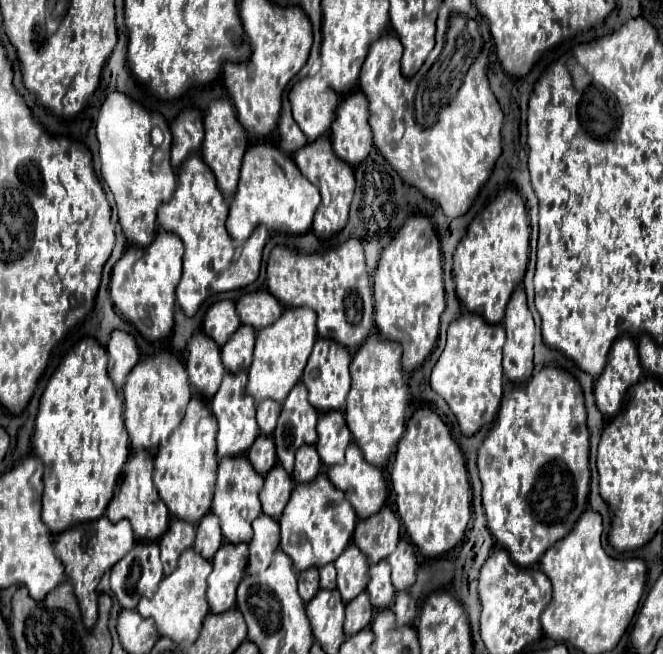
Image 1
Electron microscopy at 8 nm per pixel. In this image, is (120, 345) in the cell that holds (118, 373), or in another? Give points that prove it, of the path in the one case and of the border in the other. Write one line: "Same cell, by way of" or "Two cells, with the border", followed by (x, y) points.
Same cell, by way of (120, 359)

